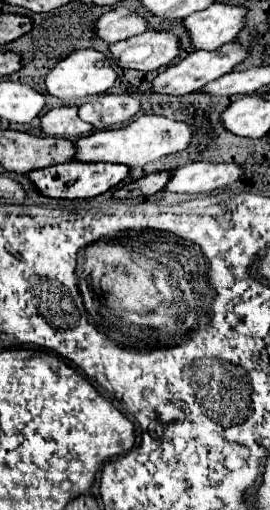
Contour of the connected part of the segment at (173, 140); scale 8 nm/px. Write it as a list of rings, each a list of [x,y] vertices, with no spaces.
[[[139,116],[135,122],[123,128],[115,130],[103,130],[103,132],[93,132],[89,136],[83,136],[75,142],[75,158],[79,162],[111,162],[111,164],[125,164],[129,168],[135,166],[145,166],[147,162],[159,160],[167,154],[181,152],[189,146],[191,142],[191,126],[185,122],[175,122],[163,116]]]

